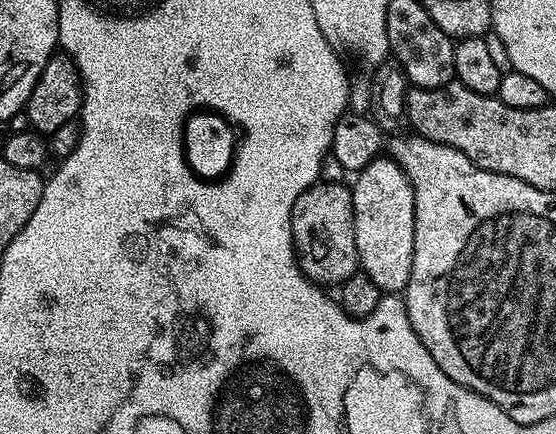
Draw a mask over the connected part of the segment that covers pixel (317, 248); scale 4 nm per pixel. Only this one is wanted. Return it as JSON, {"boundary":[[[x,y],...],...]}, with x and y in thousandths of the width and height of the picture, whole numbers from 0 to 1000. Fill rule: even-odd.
{"boundary":[[[585,417],[550,435],[525,477],[529,581],[536,613],[559,647],[579,661],[608,661],[647,620],[637,539],[637,479],[624,429]]]}

